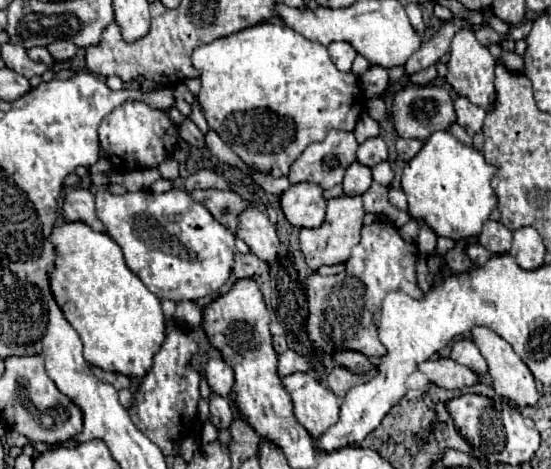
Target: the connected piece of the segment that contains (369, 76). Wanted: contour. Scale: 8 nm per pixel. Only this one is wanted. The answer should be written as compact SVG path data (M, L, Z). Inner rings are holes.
M370 66L360 76L360 84L362 84L366 98L380 98L384 90L388 88L388 70L382 66Z

